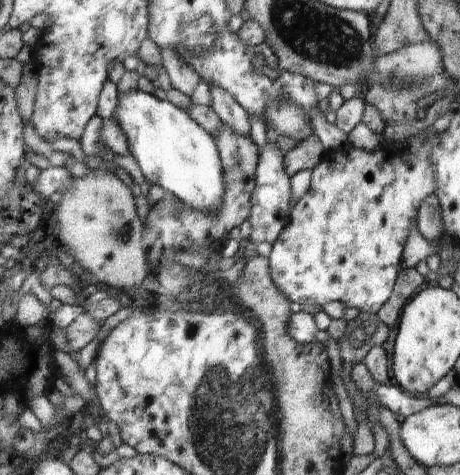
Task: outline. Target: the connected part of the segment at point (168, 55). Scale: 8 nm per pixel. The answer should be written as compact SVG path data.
M162 45L159 49L171 85L176 90L180 90L182 94L189 96L202 78L200 78L191 65L186 64L178 55L175 55L175 52L171 48Z

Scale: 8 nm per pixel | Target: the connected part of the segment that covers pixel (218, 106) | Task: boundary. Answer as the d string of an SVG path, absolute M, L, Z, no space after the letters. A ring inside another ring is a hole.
M210 83L208 88L211 96L209 106L214 109L221 122L227 124L236 134L250 137L249 114L218 84Z

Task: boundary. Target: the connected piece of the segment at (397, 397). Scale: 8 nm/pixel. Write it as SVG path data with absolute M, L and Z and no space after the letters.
M394 381L390 385L383 385L376 382L374 392L378 396L378 400L394 412L394 414L402 414L402 416L410 416L415 412L434 405L434 401L427 396L414 396L404 391Z

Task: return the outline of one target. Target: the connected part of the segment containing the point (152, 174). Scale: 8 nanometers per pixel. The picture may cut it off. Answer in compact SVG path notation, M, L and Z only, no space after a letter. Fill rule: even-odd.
M137 88L130 89L125 94L118 93L114 112L116 114L114 120L124 133L128 150L140 167L144 178L147 178L147 182L161 186L186 206L197 208L205 213L217 211L217 208L221 206L225 182L217 144L211 134L202 128L202 125L192 120L186 111L176 107L168 99L162 100Z

